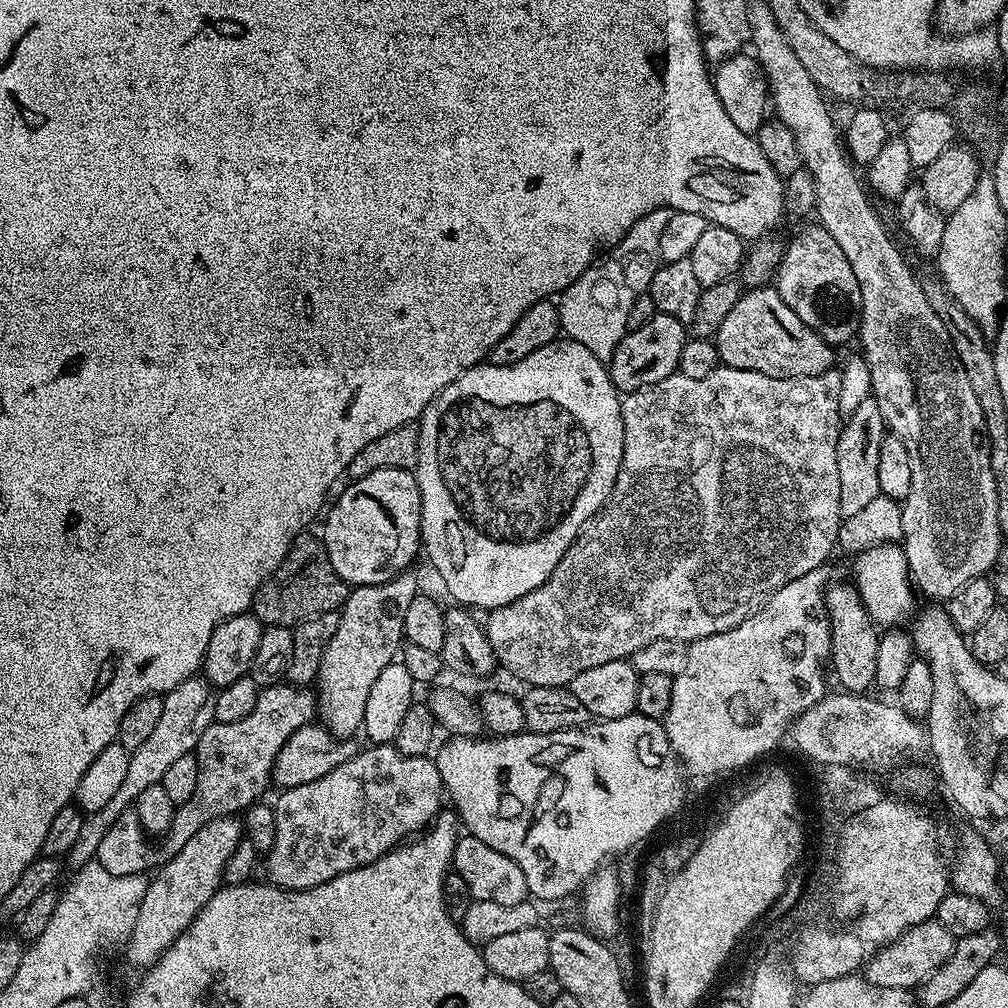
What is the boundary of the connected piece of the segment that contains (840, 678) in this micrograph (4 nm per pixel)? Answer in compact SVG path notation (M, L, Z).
M829 583L824 590L824 605L830 618L830 672L836 675L839 687L846 692L864 694L876 683L878 670L878 646L882 635L872 615L866 610L862 598L858 594L855 583Z

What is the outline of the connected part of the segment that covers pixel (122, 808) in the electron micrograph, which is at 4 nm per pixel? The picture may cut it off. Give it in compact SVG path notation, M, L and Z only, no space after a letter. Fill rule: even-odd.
M195 676L180 683L174 690L165 693L161 717L153 733L138 746L138 750L130 753L128 771L120 788L106 802L102 810L87 813L82 822L81 832L77 841L64 857L65 867L69 873L75 874L82 866L91 863L95 859L99 843L103 835L110 830L115 819L126 812L143 790L163 781L166 771L170 770L175 760L182 758L186 753L193 753L205 730L214 722L215 691L211 684L203 677Z

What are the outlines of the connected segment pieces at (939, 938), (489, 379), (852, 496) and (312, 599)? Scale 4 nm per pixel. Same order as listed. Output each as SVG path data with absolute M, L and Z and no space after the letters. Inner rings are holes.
M930 919L914 926L893 942L885 946L877 956L871 956L862 969L862 975L874 986L890 986L891 988L919 989L921 984L934 974L954 950L957 937L953 936L946 926L936 919Z
M567 338L557 339L555 344L542 346L534 354L526 354L522 362L510 366L498 366L491 362L475 364L466 370L450 386L443 388L426 406L418 423L418 462L414 469L420 491L420 539L423 551L428 551L444 588L453 596L455 603L469 609L501 608L530 590L538 590L554 568L566 554L568 547L576 541L576 535L592 521L614 490L618 470L622 466L622 446L624 445L624 423L620 413L622 396L612 385L612 378L605 361L594 358L586 346Z
M874 402L858 406L848 420L843 421L838 438L838 498L841 517L858 514L874 498L878 498L878 454L882 454L882 442L886 425L882 410Z
M308 535L296 537L278 570L274 570L274 574L270 574L270 578L266 578L252 596L252 615L269 628L293 629L318 614L343 608L348 598L350 586L334 570L334 566L330 566L323 539L319 535Z

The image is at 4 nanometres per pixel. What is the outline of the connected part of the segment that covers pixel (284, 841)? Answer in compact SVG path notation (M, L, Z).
M372 744L361 747L342 766L334 766L330 774L322 774L318 782L306 782L306 786L283 789L274 801L277 834L274 844L262 860L263 879L275 888L306 890L322 886L338 874L358 870L391 848L399 848L409 838L424 831L442 810L440 799L445 799L442 774L438 774L435 759L428 756L407 756L392 744Z

